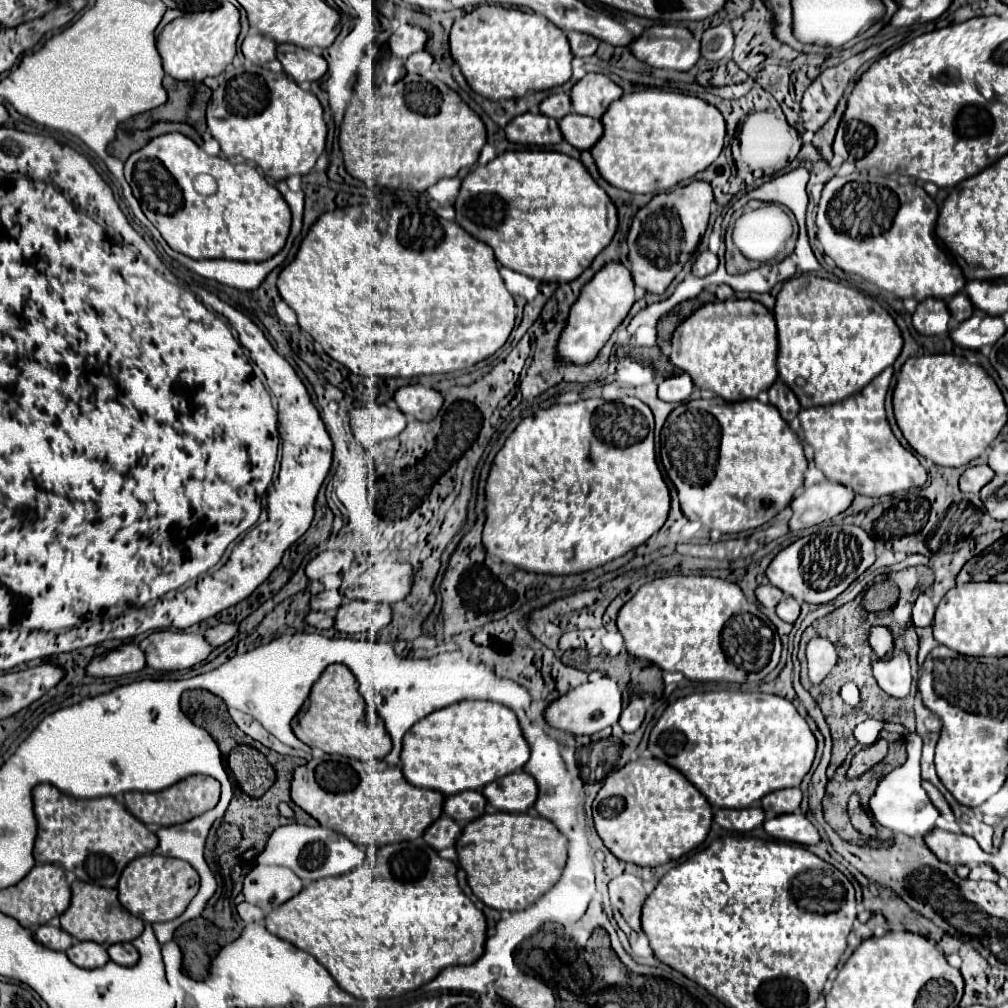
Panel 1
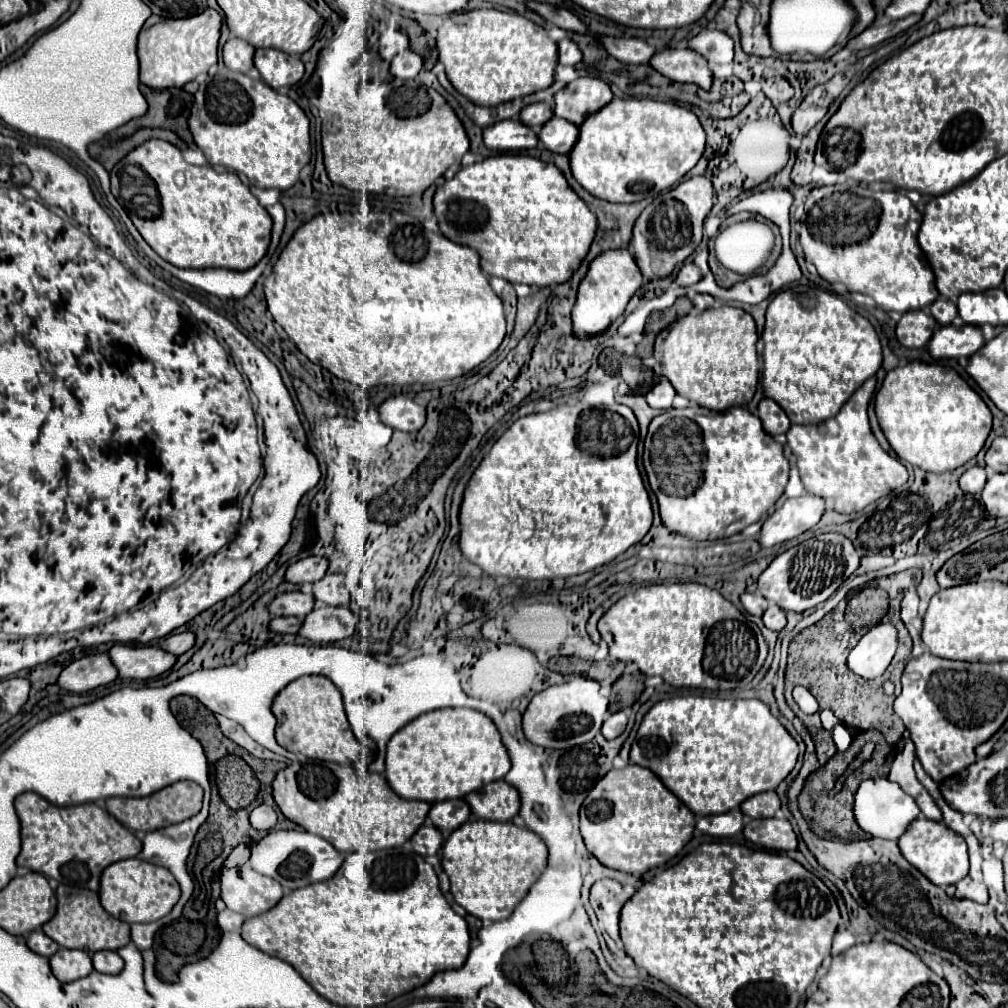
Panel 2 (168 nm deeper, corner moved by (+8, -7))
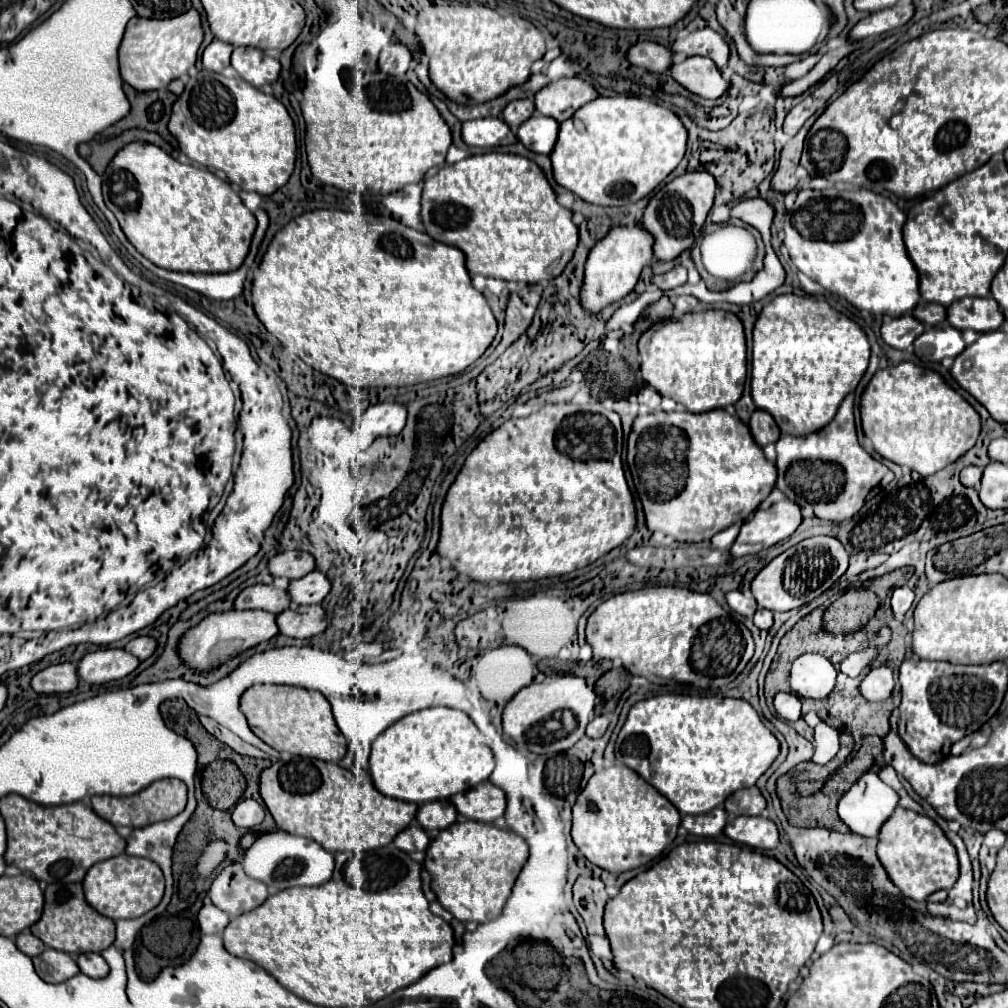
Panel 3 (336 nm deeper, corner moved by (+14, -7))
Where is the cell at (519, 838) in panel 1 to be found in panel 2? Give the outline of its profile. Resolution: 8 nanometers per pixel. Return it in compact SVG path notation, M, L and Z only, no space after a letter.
M473 819L463 823L451 833L443 845L443 869L451 881L451 893L455 901L479 919L503 921L529 893L531 885L547 869L547 845L525 827L517 827L511 821L483 821Z

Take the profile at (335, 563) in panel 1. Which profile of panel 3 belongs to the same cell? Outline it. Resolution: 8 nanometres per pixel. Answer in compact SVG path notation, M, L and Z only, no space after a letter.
M283 551L271 557L267 567L273 577L283 575L287 579L301 579L315 569L315 559L305 551Z

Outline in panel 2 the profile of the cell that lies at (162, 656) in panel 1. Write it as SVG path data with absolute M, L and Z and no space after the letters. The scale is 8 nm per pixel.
M115 645L109 657L123 679L151 679L177 663L177 655L165 653L159 645Z

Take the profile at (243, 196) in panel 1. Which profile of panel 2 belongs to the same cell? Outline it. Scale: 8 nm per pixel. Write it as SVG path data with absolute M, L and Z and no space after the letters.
M149 139L149 141L145 141L143 145L139 145L137 149L133 149L127 157L123 157L123 159L121 159L121 161L113 167L113 171L111 171L111 193L113 193L113 195L117 195L119 203L123 205L123 209L127 211L127 215L131 217L133 225L135 225L135 227L137 227L137 231L143 235L143 239L145 239L145 241L147 241L147 243L149 243L149 245L157 251L157 255L159 255L161 259L169 261L169 263L171 263L171 265L175 265L175 267L193 267L193 269L205 269L205 267L225 267L225 269L245 271L245 269L255 267L255 265L263 259L263 255L267 253L267 249L269 249L273 219L271 219L271 215L267 213L267 209L259 205L257 197L255 197L255 195L249 191L249 187L247 187L247 185L239 179L239 175L229 173L229 171L225 171L225 173L217 173L211 165L203 165L203 167L189 165L189 163L183 159L181 151L179 151L175 145L167 143L167 141L161 141L161 139Z

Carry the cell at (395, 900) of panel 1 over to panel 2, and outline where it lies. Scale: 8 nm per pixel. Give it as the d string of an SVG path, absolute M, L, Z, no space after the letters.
M407 843L403 847L397 847L397 849L387 849L387 851L373 851L373 853L367 853L367 881L363 883L351 883L343 871L339 871L333 879L329 881L323 881L323 883L313 883L313 885L307 885L307 887L301 887L301 889L295 889L293 893L285 895L273 909L269 909L267 913L255 917L255 919L247 919L245 925L243 925L243 939L249 941L251 945L255 945L257 949L261 951L267 951L269 955L273 957L279 957L287 963L291 963L299 973L301 977L305 977L305 981L309 981L315 991L319 995L323 995L325 999L329 999L331 1003L335 1005L343 1005L343 1007L373 1007L373 1005L381 1005L381 1003L387 1003L415 987L421 987L425 985L437 971L447 971L447 969L459 969L463 967L463 963L467 961L467 955L469 955L469 943L471 943L471 937L469 937L469 927L467 927L467 921L463 917L459 917L451 905L447 903L447 899L443 897L443 893L439 891L439 879L437 879L437 873L435 869L417 853L413 853L413 847Z

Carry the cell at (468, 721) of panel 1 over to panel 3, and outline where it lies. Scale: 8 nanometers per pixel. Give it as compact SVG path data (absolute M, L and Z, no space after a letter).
M430 707L399 719L371 743L369 755L369 775L373 779L375 789L387 797L417 805L447 799L455 793L467 791L473 785L487 781L493 769L495 769L493 753L485 745L479 729L463 711L453 711L450 707Z

